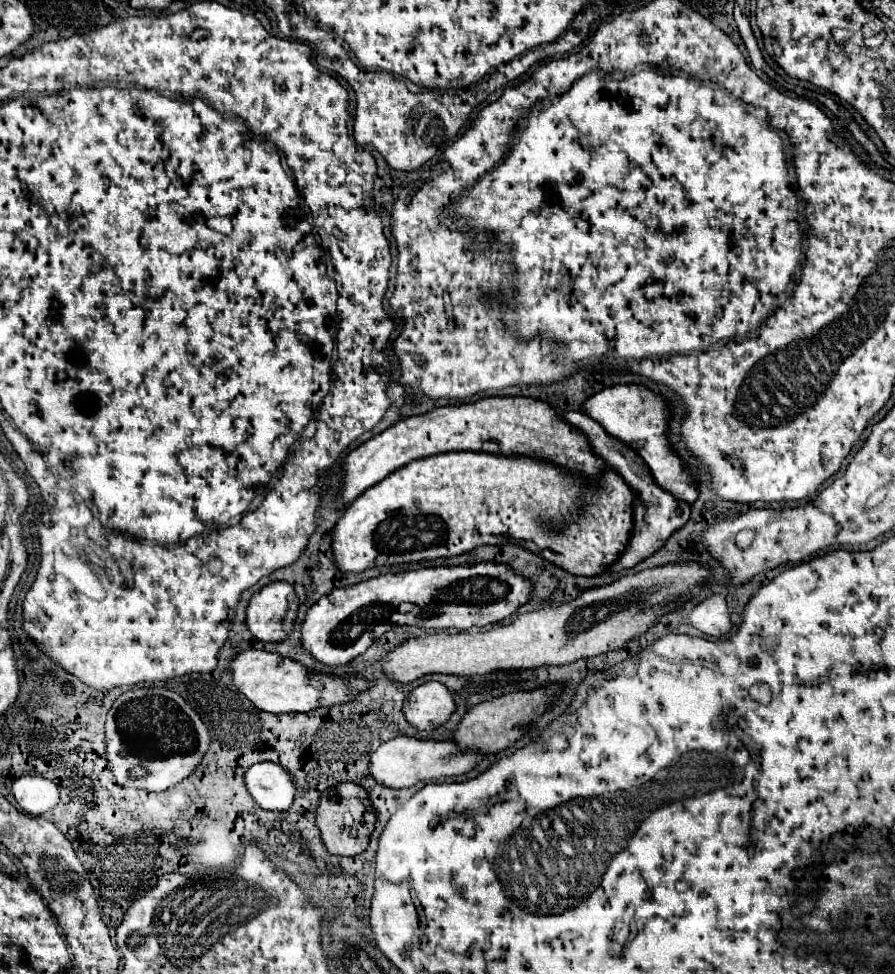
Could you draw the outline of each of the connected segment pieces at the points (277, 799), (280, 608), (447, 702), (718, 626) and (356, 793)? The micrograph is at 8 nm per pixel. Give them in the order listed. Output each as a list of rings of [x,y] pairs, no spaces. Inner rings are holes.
[[[259,762],[245,772],[247,788],[253,800],[265,810],[289,810],[295,800],[293,778],[283,766]]]
[[[271,582],[253,594],[247,628],[261,642],[283,642],[293,632],[299,598],[289,582]]]
[[[425,682],[413,688],[405,702],[405,718],[417,730],[433,730],[445,724],[453,710],[453,694],[441,682]]]
[[[715,594],[707,600],[703,600],[701,604],[693,606],[691,614],[689,614],[689,622],[705,632],[707,636],[713,636],[713,638],[721,638],[725,634],[731,632],[733,628],[733,622],[729,620],[729,612],[727,610],[727,604],[725,604],[725,598],[723,594]]]
[[[339,782],[337,786],[325,790],[317,806],[317,826],[321,830],[323,844],[337,856],[357,856],[365,852],[375,822],[377,814],[369,800],[369,792],[355,782]]]

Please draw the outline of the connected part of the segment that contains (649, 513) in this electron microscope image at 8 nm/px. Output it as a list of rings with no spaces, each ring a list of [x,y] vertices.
[[[563,412],[563,418],[567,422],[571,422],[573,426],[577,426],[591,442],[595,454],[599,458],[603,458],[627,484],[629,488],[637,494],[635,506],[633,506],[633,514],[635,514],[635,528],[631,534],[631,540],[625,548],[625,552],[619,556],[619,560],[609,568],[609,572],[619,572],[619,570],[627,570],[637,566],[641,560],[649,558],[651,554],[655,554],[659,548],[663,548],[663,542],[667,542],[667,538],[679,530],[679,526],[683,526],[683,522],[687,522],[687,518],[691,516],[691,504],[687,502],[679,502],[679,498],[675,498],[673,494],[667,494],[667,490],[663,490],[661,486],[655,486],[655,480],[651,478],[651,470],[647,470],[647,464],[643,462],[643,458],[639,458],[635,454],[635,450],[631,450],[625,442],[621,442],[619,438],[615,440],[611,434],[607,434],[599,422],[595,422],[593,418],[589,418],[587,414],[581,412]]]

